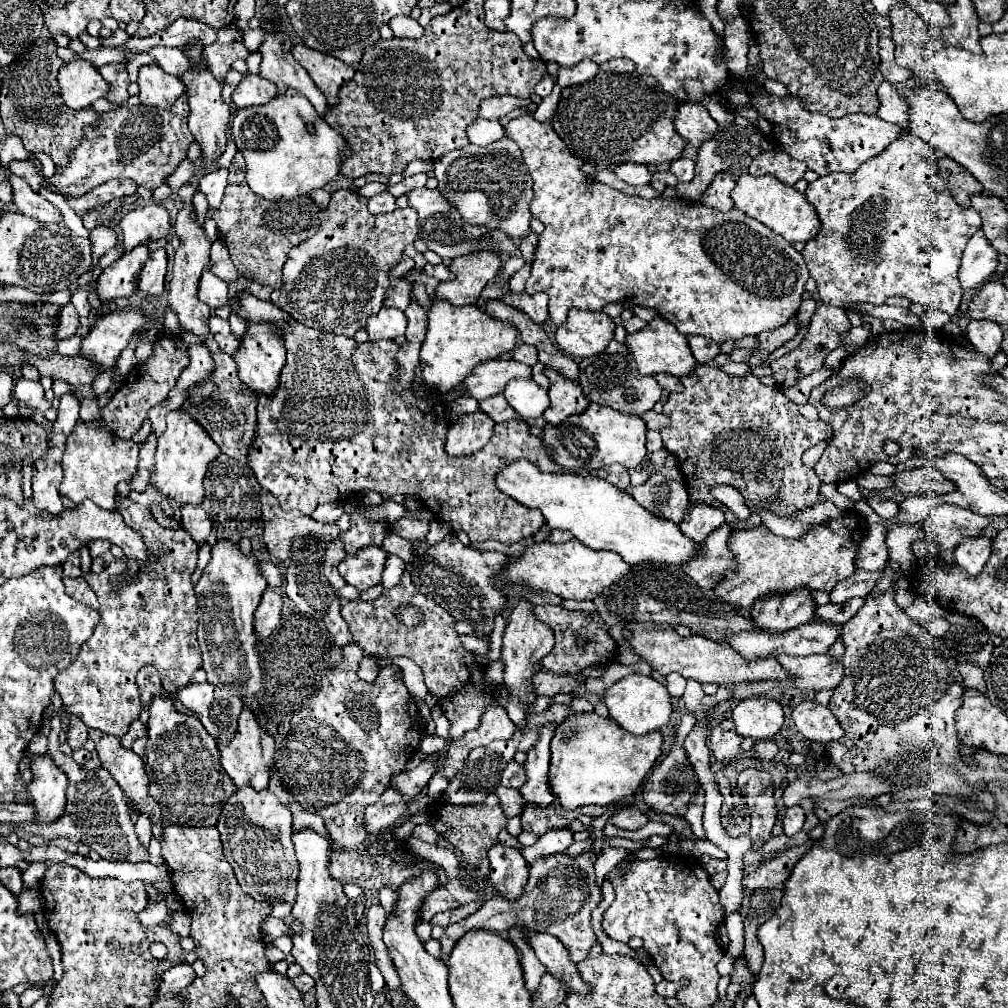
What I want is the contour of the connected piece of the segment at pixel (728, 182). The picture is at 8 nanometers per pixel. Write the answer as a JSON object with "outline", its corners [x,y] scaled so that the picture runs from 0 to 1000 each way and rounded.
{"outline":[[[712,172],[712,176],[708,176],[704,186],[697,191],[694,200],[720,211],[728,205],[728,199],[724,195],[724,189],[728,188],[728,184],[730,184],[730,180],[722,172]]]}

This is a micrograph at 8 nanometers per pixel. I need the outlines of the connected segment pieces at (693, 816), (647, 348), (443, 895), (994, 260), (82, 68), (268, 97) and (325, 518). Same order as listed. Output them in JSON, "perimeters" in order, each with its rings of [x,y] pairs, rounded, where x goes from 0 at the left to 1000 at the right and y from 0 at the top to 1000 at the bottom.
{"perimeters":[[[[696,783],[692,785],[692,791],[690,791],[690,797],[683,801],[683,807],[679,809],[679,813],[685,816],[687,820],[687,826],[690,832],[700,832],[700,826],[698,826],[698,820],[696,820],[696,799],[698,799],[698,787]]],[[[651,314],[649,318],[645,318],[639,326],[635,326],[633,330],[621,332],[621,342],[631,358],[633,370],[637,372],[651,372],[651,370],[665,370],[669,374],[679,374],[681,370],[687,370],[687,364],[690,362],[685,344],[681,342],[681,334],[677,330],[673,330],[673,326],[669,322],[665,322],[659,314]]],[[[433,880],[419,894],[417,914],[427,914],[433,906],[442,904],[442,902],[452,902],[452,900],[456,900],[456,896],[444,886],[444,882],[442,880]]],[[[974,227],[966,231],[962,241],[956,247],[950,277],[956,289],[972,285],[978,275],[982,275],[990,265],[990,249],[982,243],[982,239],[976,235]]],[[[71,61],[62,64],[58,70],[58,94],[62,102],[73,110],[91,104],[105,92],[105,80],[93,64],[85,64],[85,61]]],[[[244,72],[242,80],[230,92],[230,100],[238,108],[250,106],[250,104],[262,104],[262,102],[270,100],[272,96],[276,96],[274,84],[266,78],[262,78],[258,74],[250,74],[250,72]]],[[[335,497],[315,502],[308,513],[315,518],[328,519],[336,516],[340,509],[340,499]]]]}

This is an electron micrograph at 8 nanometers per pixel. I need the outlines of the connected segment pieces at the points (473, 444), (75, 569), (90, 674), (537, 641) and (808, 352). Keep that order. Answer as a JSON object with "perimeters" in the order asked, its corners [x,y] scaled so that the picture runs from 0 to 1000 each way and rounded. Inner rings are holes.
{"perimeters":[[[[478,408],[458,412],[442,432],[442,449],[448,453],[460,453],[476,447],[488,434],[490,418]]],[[[77,547],[69,549],[69,553],[65,555],[65,559],[62,561],[62,566],[63,566],[63,572],[79,572],[81,566],[79,566],[79,553],[77,553]]],[[[127,493],[115,495],[115,507],[131,525],[141,531],[145,543],[149,545],[149,549],[153,549],[153,557],[149,557],[149,561],[133,561],[133,557],[113,557],[97,570],[83,570],[85,578],[93,584],[99,596],[99,618],[97,622],[93,622],[91,632],[81,638],[75,656],[56,672],[54,682],[60,688],[65,705],[79,711],[85,721],[123,731],[129,717],[135,715],[139,709],[139,688],[135,680],[135,668],[143,660],[151,660],[159,670],[161,682],[169,689],[175,689],[181,682],[187,680],[190,668],[198,664],[200,648],[194,636],[194,590],[192,580],[188,576],[188,570],[194,564],[196,557],[196,543],[192,541],[192,537],[188,537],[188,531],[183,525],[165,525],[157,521],[145,503],[129,497]]],[[[516,596],[510,606],[506,608],[506,616],[502,620],[500,632],[498,632],[498,652],[496,656],[500,658],[500,682],[504,686],[504,697],[502,697],[502,707],[508,713],[508,717],[514,723],[522,721],[522,711],[524,711],[524,701],[530,699],[532,689],[528,684],[528,670],[532,666],[538,666],[538,652],[542,652],[550,642],[550,628],[544,620],[538,620],[528,608],[526,608],[526,598]]],[[[815,303],[815,307],[812,307],[812,311],[808,311],[806,320],[804,320],[802,330],[798,332],[796,340],[794,340],[790,346],[786,346],[784,350],[776,352],[772,358],[768,358],[768,360],[764,362],[766,374],[768,374],[768,378],[770,378],[772,388],[780,388],[780,386],[788,384],[796,374],[800,374],[800,372],[804,372],[806,368],[813,366],[813,364],[817,362],[819,352],[821,352],[823,348],[827,348],[829,344],[835,344],[835,342],[837,342],[835,334],[837,334],[837,330],[841,330],[843,326],[845,326],[845,322],[843,322],[843,318],[841,318],[837,307],[827,307],[827,305],[821,305],[821,303]]]]}

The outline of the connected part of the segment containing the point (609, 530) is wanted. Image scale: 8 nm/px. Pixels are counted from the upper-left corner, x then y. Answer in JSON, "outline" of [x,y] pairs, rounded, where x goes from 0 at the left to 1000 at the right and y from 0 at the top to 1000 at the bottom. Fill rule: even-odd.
{"outline":[[[514,455],[506,461],[502,461],[498,467],[492,469],[492,483],[500,491],[508,493],[520,503],[536,505],[542,513],[542,519],[546,525],[560,525],[565,527],[577,541],[585,545],[601,545],[613,549],[623,561],[631,561],[637,557],[657,557],[665,561],[675,561],[687,553],[692,551],[694,541],[688,541],[688,537],[683,537],[683,533],[677,533],[677,527],[667,517],[657,517],[655,513],[649,513],[641,505],[637,505],[623,489],[617,489],[613,483],[605,481],[601,475],[595,475],[591,471],[569,471],[569,469],[538,469],[528,457]]]}

